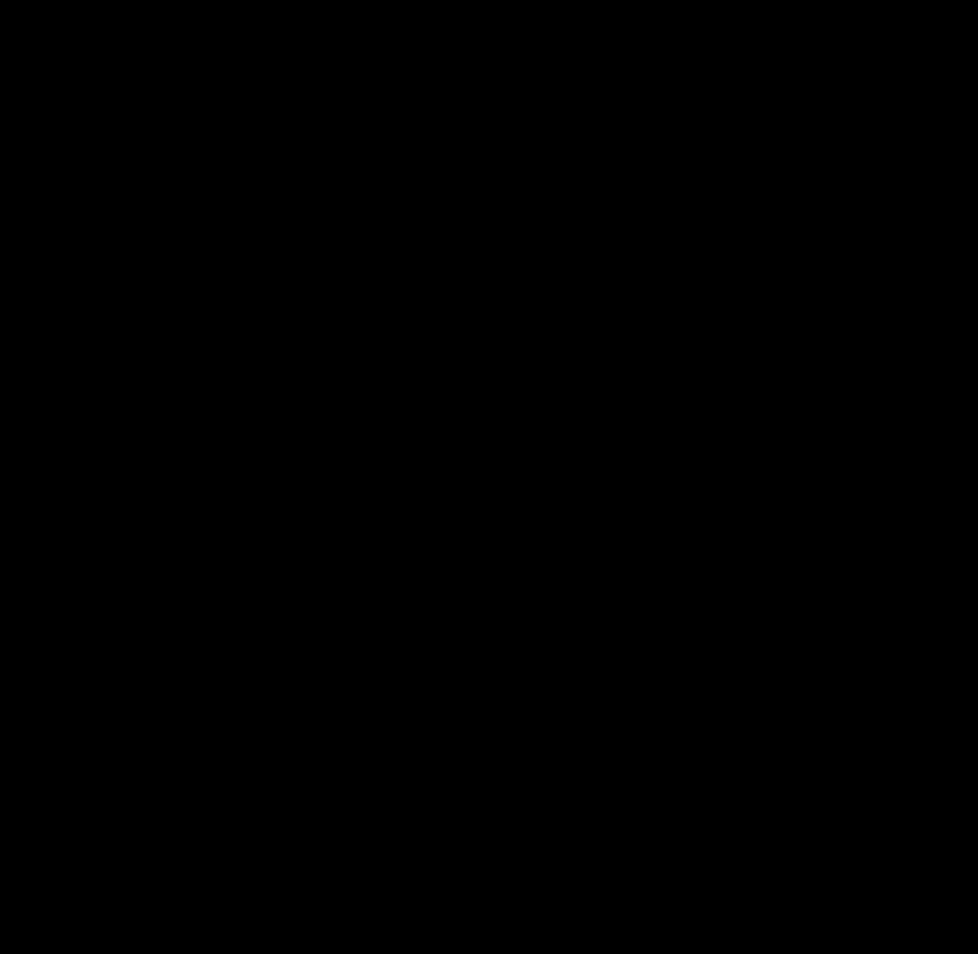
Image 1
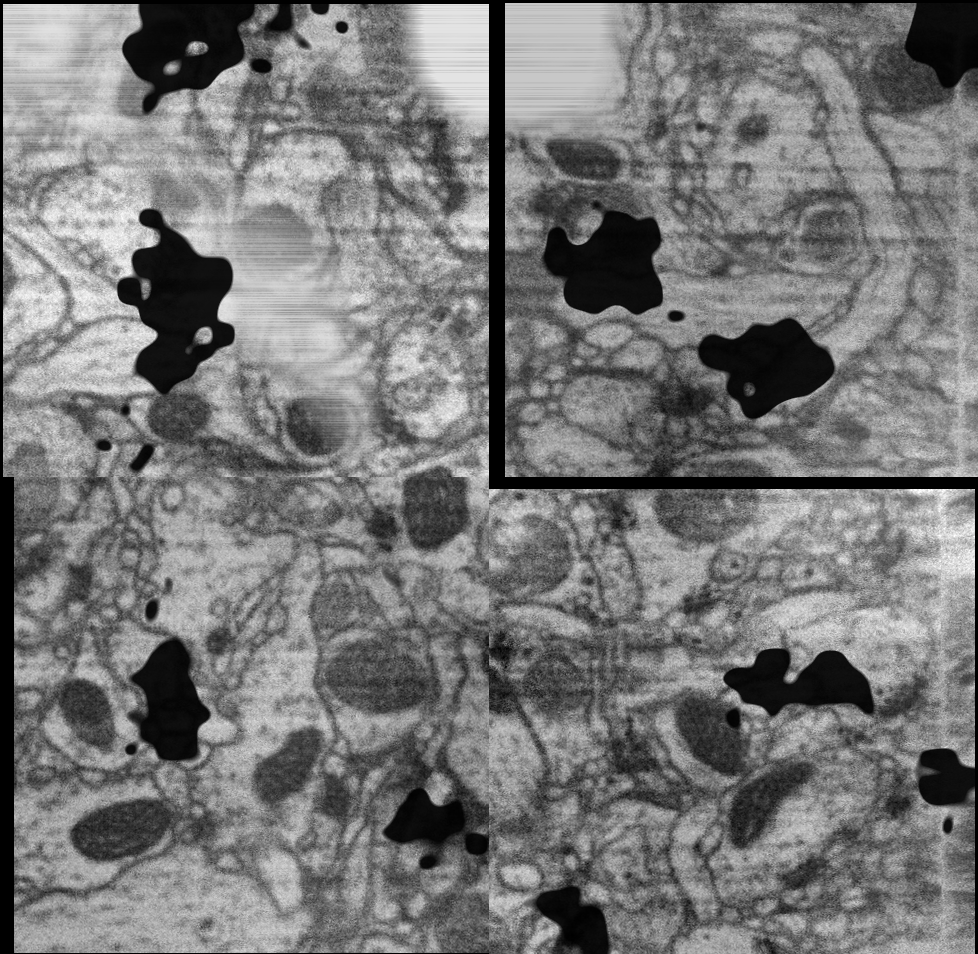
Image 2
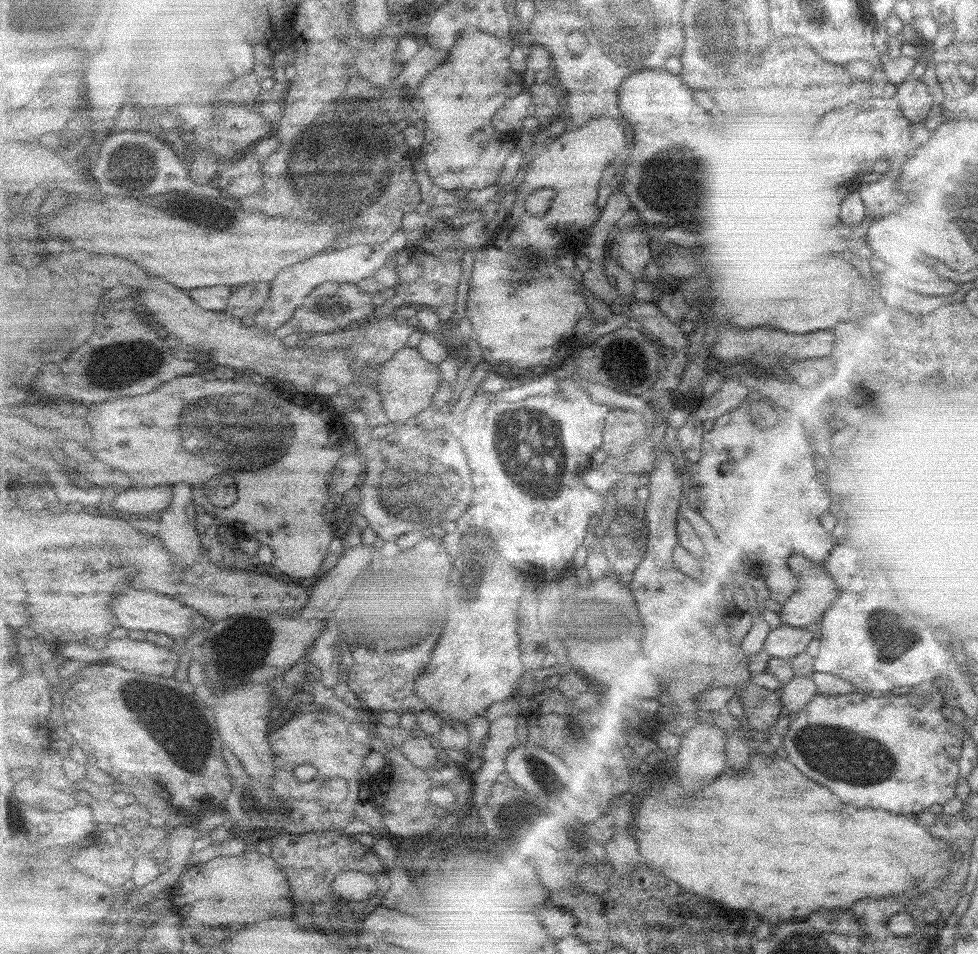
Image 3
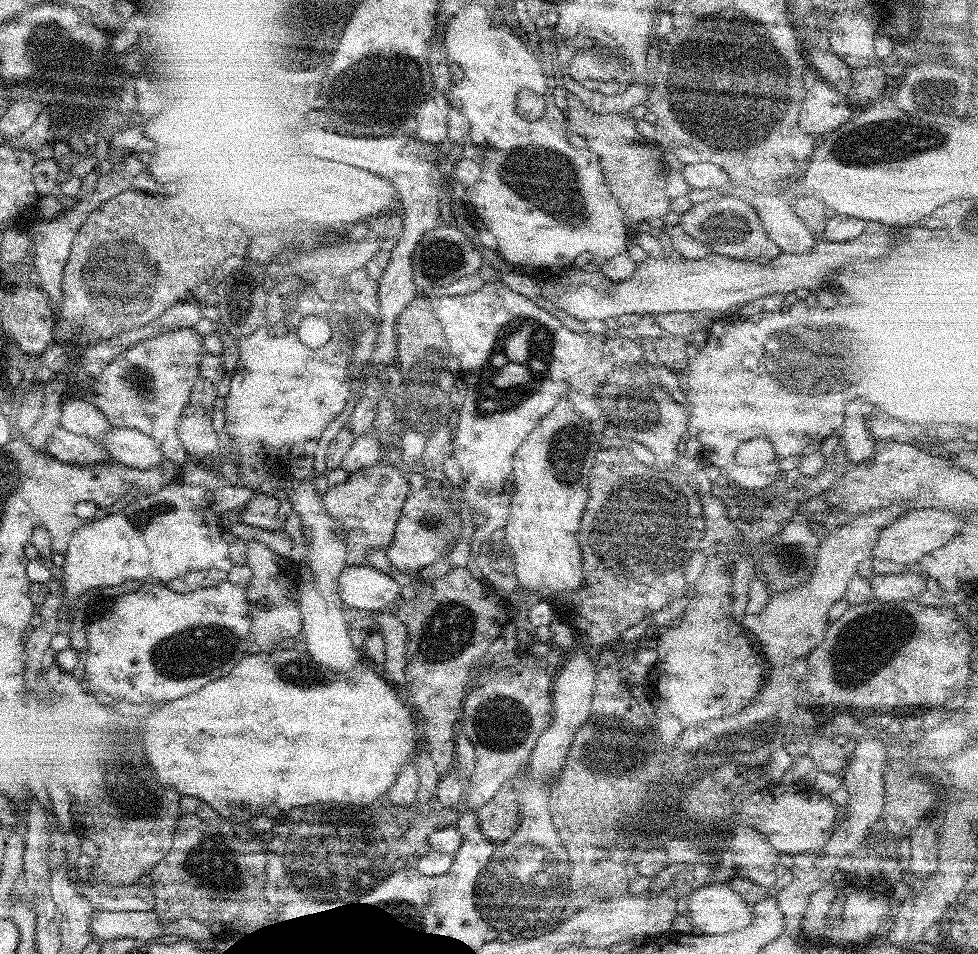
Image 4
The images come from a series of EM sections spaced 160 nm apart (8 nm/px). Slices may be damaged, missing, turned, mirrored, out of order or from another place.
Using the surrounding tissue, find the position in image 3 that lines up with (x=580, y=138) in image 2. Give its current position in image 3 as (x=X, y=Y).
(x=381, y=75)

